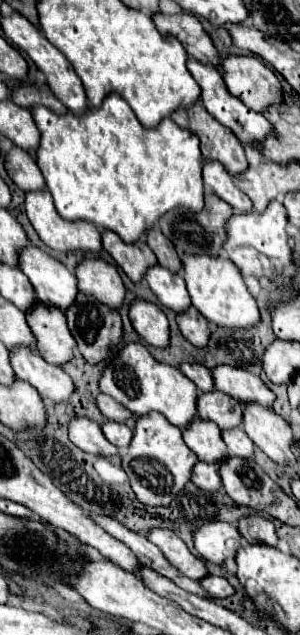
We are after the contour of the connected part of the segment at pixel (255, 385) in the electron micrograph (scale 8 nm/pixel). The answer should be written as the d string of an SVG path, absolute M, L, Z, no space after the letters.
M219 365L217 369L211 369L215 389L231 395L233 399L239 399L241 403L257 401L265 407L271 407L275 401L273 391L261 381L261 377L239 369L231 365Z

